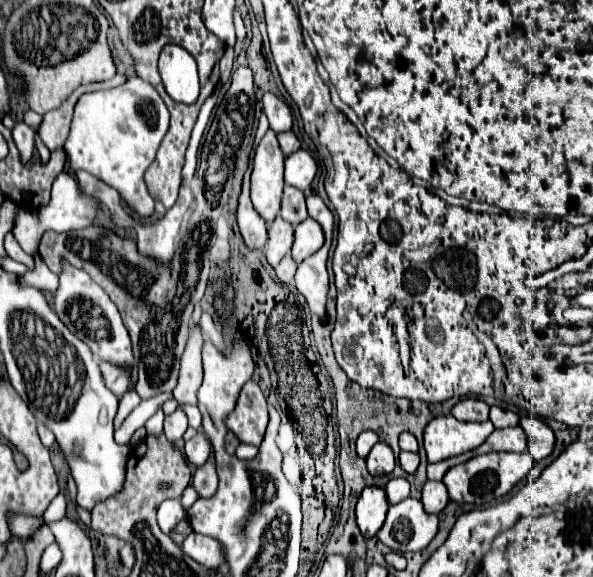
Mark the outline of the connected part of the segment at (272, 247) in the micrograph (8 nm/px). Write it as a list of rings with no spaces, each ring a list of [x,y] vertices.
[[[276,217],[268,227],[268,243],[266,243],[266,257],[272,267],[276,267],[282,261],[282,257],[292,249],[292,241],[294,227],[282,217]]]

